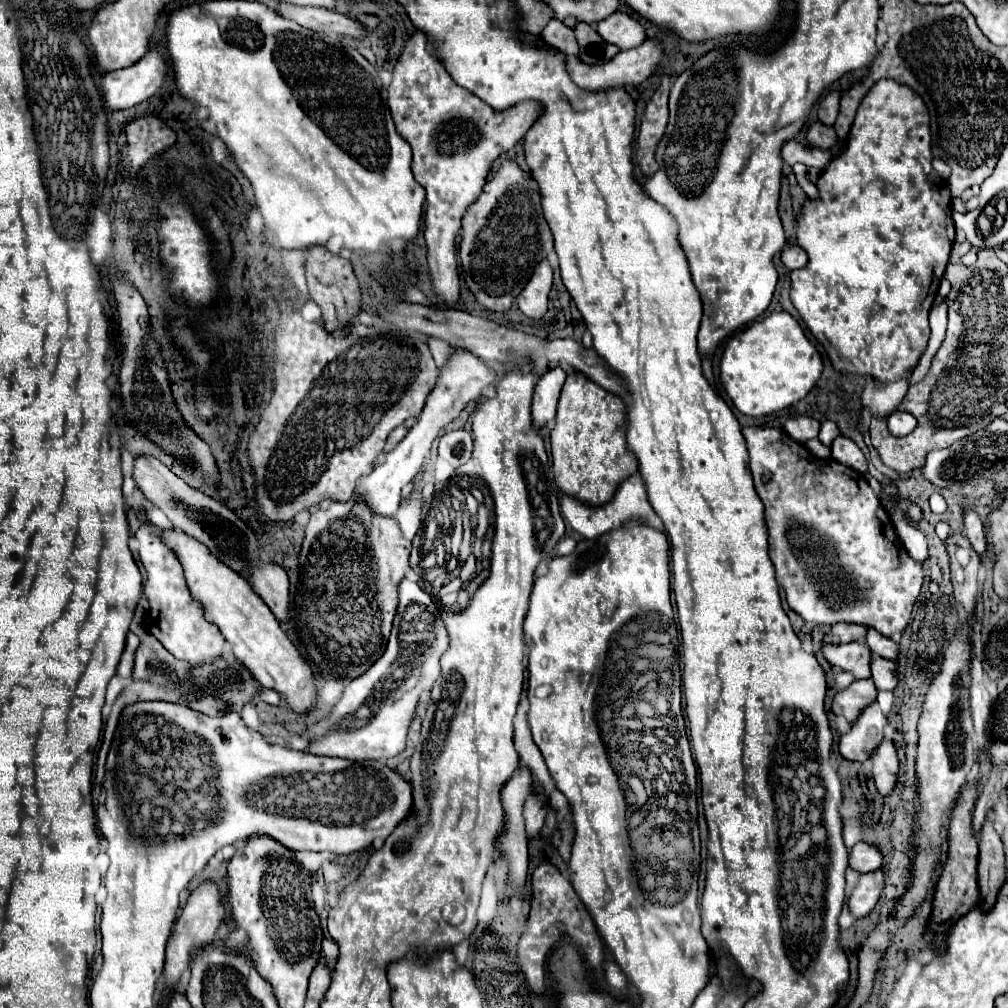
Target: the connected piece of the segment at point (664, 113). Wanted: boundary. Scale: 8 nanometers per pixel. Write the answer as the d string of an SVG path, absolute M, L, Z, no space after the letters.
M666 74L660 82L660 88L652 96L652 100L646 106L642 124L640 124L640 134L638 134L638 150L636 158L646 176L652 176L658 166L654 160L654 150L658 140L662 138L666 124L668 124L668 92L670 92L670 76Z

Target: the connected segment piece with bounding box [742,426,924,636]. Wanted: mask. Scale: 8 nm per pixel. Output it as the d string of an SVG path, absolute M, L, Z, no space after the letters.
M750 426L750 428L744 428L742 434L744 434L748 456L750 456L750 472L752 472L752 478L754 478L754 488L756 488L756 494L760 496L760 500L764 504L764 520L766 520L766 530L768 530L770 560L776 568L776 582L786 592L788 606L802 620L812 622L812 624L832 626L836 622L856 622L856 624L868 626L868 628L876 628L884 636L894 636L896 632L902 632L906 628L906 624L912 620L912 606L914 606L914 602L920 594L922 582L924 582L924 566L920 562L916 562L914 558L910 558L910 554L902 546L902 540L896 536L894 524L892 524L886 508L882 504L878 504L878 496L870 488L864 474L856 474L856 470L848 470L848 466L840 466L840 462L836 462L836 460L816 458L808 448L804 448L802 444L792 440L782 428L772 428L772 426L768 426L768 428L754 426L752 428Z

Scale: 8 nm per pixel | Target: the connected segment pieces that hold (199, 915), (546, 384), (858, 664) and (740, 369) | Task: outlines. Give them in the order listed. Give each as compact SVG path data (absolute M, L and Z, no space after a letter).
M206 880L192 890L192 894L190 894L190 898L182 910L182 916L174 924L174 932L172 932L168 946L166 946L166 964L164 964L166 990L172 988L178 982L180 974L190 966L190 958L192 958L190 950L200 948L202 944L208 944L214 940L214 932L220 926L220 922L224 920L224 914L226 912L222 906L222 892L220 892L220 886L216 882Z
M556 366L540 376L538 384L534 386L534 400L532 400L532 426L542 428L548 426L556 418L556 404L566 380L566 372Z
M862 642L852 644L824 644L824 658L846 672L852 672L856 678L868 678L870 676L870 660L872 652Z
M774 312L738 330L724 346L720 382L734 406L752 418L778 412L802 400L822 374L822 358L788 312Z

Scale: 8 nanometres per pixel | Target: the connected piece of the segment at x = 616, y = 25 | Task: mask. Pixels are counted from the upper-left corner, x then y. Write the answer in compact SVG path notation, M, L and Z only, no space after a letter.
M618 10L612 16L600 20L596 24L596 30L606 42L620 46L620 50L636 48L646 40L644 26L624 10Z

